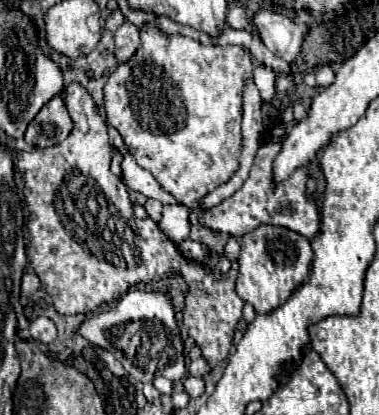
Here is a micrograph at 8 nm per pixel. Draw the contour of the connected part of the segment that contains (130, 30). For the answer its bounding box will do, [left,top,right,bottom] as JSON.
[115,22,139,62]

